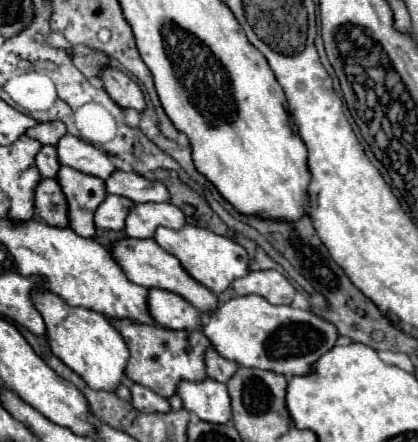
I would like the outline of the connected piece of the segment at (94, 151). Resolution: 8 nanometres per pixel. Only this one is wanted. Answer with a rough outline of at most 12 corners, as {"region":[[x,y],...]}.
{"region":[[71,134],[57,156],[79,172],[103,180],[115,164],[101,148]]}

